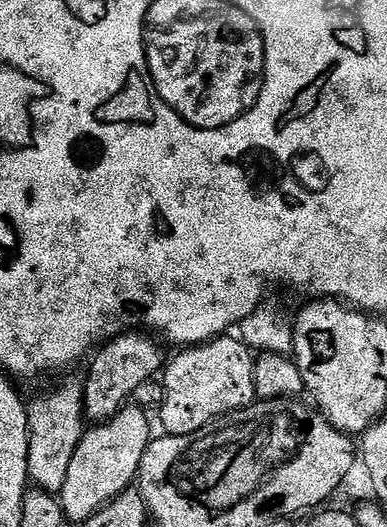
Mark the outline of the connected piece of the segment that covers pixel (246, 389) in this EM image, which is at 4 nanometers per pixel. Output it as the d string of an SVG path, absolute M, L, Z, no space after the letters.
M232 334L217 336L206 344L185 347L163 369L164 405L160 424L169 436L188 436L209 422L219 421L247 408L257 399L254 390L254 352Z

